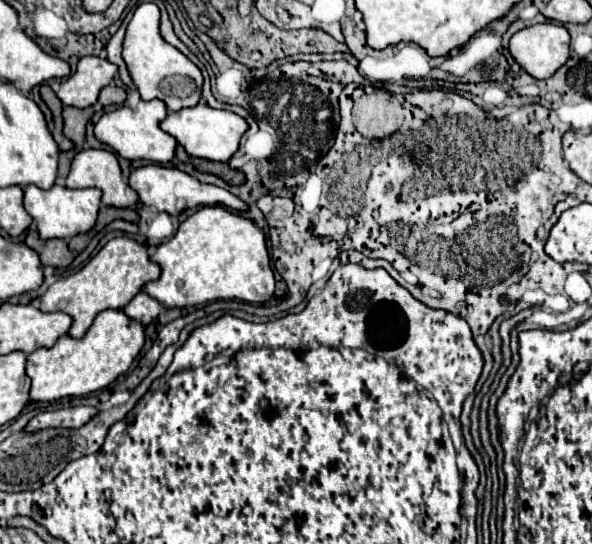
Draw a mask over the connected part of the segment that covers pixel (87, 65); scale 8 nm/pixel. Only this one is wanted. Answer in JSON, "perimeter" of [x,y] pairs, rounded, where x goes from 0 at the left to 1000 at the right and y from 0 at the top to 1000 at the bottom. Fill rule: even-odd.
{"perimeter":[[[140,103],[130,118],[127,136],[120,136],[100,162],[96,176],[110,195],[150,199],[164,188],[167,165],[198,136],[198,121],[167,103]]]}

